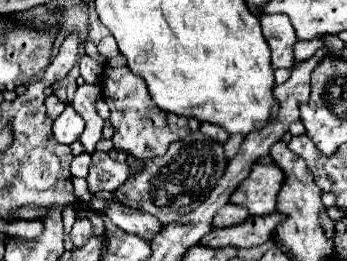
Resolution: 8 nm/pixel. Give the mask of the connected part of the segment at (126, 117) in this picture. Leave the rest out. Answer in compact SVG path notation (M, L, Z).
M116 55L106 63L102 79L102 97L112 111L110 123L114 127L114 137L112 137L114 147L138 159L164 155L170 143L183 140L190 132L200 129L201 123L197 119L188 119L171 113L168 115L158 108L148 95L144 79L140 79L128 69L124 55Z

